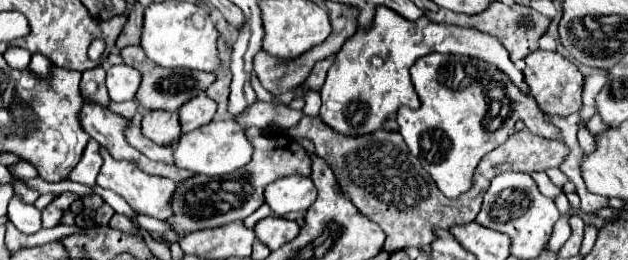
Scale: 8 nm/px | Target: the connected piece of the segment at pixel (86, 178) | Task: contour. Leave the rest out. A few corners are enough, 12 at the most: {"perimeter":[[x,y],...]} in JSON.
{"perimeter":[[89,141],[71,181],[95,187],[101,169],[99,143]]}

